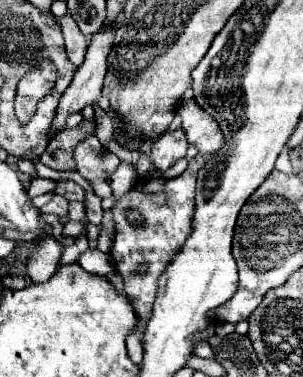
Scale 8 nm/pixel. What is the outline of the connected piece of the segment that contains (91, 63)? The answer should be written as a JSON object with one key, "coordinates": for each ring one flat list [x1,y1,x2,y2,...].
{"coordinates":[[117,23,107,25,91,37,85,63,77,69,73,83,59,101,59,111,55,115,51,133,59,133,71,113,81,111,85,105,91,105,99,99,103,89,103,77,107,73,107,55,115,41,115,25]]}

